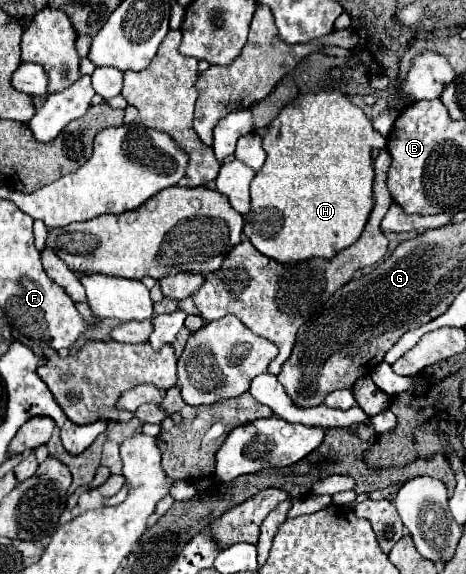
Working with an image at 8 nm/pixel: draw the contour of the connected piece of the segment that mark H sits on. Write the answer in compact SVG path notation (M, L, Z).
M322 89L318 93L298 95L288 107L282 107L280 115L268 125L262 137L262 147L266 151L264 167L254 175L250 195L252 207L244 217L244 233L252 245L280 261L296 263L312 257L330 259L344 247L352 245L372 211L372 149L385 148L387 139L372 129L370 119L360 107L350 103L350 99L338 89Z

